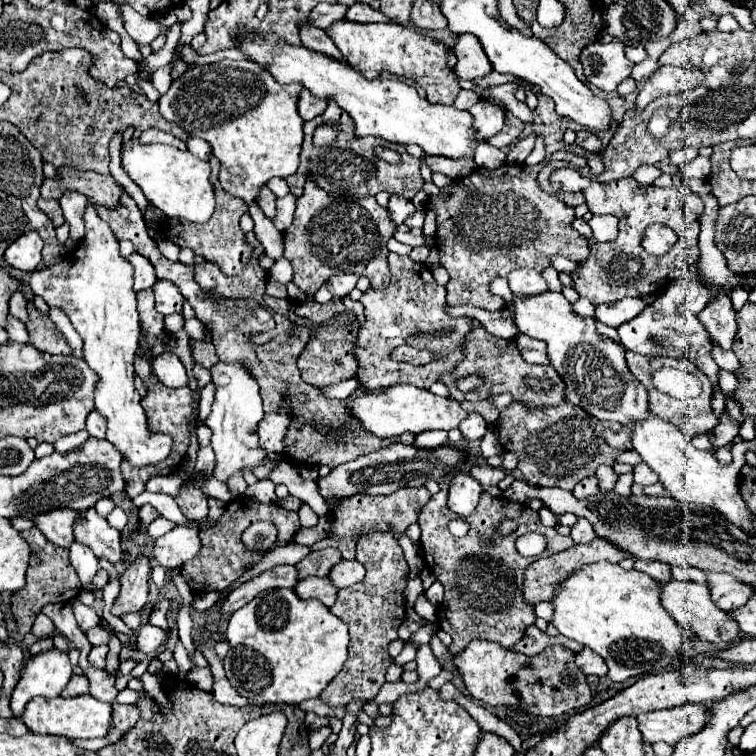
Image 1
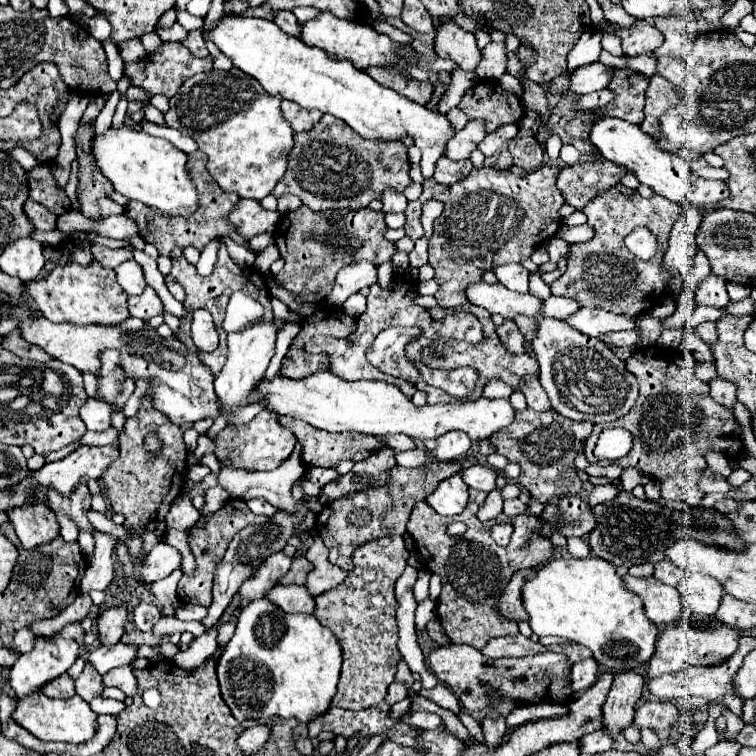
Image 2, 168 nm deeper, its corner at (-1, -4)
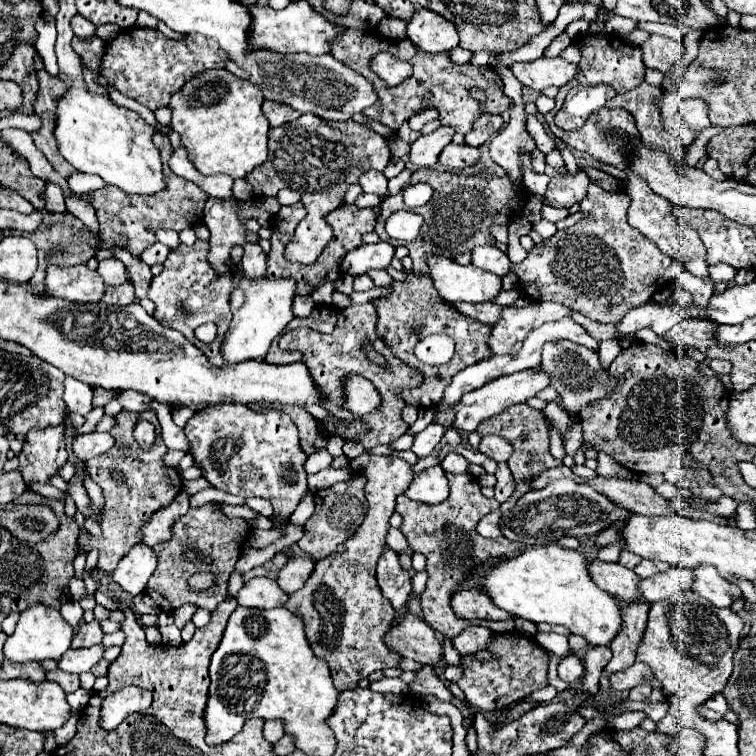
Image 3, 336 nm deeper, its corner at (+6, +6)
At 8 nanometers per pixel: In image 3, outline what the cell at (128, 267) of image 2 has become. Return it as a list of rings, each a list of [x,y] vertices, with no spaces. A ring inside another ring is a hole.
[[[110,258],[110,260],[102,260],[98,264],[98,274],[102,276],[104,284],[124,284],[126,282],[126,268],[120,260],[116,258]]]

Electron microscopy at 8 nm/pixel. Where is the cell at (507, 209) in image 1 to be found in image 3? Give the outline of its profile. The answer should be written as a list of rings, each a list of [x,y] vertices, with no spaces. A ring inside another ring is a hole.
[[[420,168],[420,170],[414,170],[412,178],[410,178],[410,184],[416,184],[416,182],[426,182],[434,190],[434,196],[430,198],[430,202],[424,204],[422,208],[416,208],[416,212],[424,216],[424,226],[422,226],[418,238],[406,242],[392,239],[384,232],[386,218],[396,210],[406,208],[404,200],[402,200],[402,192],[382,200],[380,216],[378,216],[378,222],[376,222],[376,228],[374,228],[374,232],[380,236],[381,241],[396,246],[404,245],[408,248],[409,256],[414,262],[414,272],[416,274],[428,274],[428,266],[426,266],[426,256],[428,254],[440,254],[440,256],[454,258],[456,254],[472,252],[472,248],[476,248],[480,244],[494,244],[494,238],[490,236],[488,228],[492,224],[508,226],[510,220],[512,220],[514,210],[510,208],[510,200],[514,198],[516,186],[508,180],[508,176],[502,176],[502,178],[496,178],[496,176],[492,176],[492,178],[458,176],[454,172],[440,172],[440,170],[432,170],[432,168]]]

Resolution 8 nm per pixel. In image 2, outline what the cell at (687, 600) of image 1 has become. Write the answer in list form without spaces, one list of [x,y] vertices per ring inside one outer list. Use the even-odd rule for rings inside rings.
[[[627,574],[623,576],[623,580],[625,580],[625,586],[631,588],[631,592],[643,598],[647,616],[655,624],[679,622],[683,614],[683,598],[677,588],[667,586],[665,582],[659,582],[653,576],[651,578],[631,578]]]

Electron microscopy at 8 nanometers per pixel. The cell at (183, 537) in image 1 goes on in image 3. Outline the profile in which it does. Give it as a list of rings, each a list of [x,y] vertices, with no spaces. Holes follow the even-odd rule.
[[[136,544],[116,566],[112,572],[114,582],[126,590],[132,596],[138,596],[144,592],[152,572],[156,570],[156,554],[152,552],[150,546]]]

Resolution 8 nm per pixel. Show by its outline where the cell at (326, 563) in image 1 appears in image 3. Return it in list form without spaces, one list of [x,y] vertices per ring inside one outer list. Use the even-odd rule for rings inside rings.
[[[276,554],[276,556],[274,556],[270,562],[266,562],[266,564],[258,566],[258,568],[248,570],[248,572],[244,574],[244,580],[248,582],[248,580],[252,580],[252,578],[256,578],[256,576],[276,578],[276,576],[278,576],[278,572],[280,572],[280,568],[282,568],[286,562],[288,562],[288,556],[286,556],[286,554]]]

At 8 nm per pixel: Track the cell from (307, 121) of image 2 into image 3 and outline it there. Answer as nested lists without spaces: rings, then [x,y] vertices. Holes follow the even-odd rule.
[[[266,100],[262,104],[262,112],[268,118],[268,122],[270,122],[272,128],[274,126],[282,126],[286,122],[292,122],[292,120],[296,120],[300,116],[300,112],[288,108],[286,104],[276,104],[276,102],[270,102],[270,100]]]

